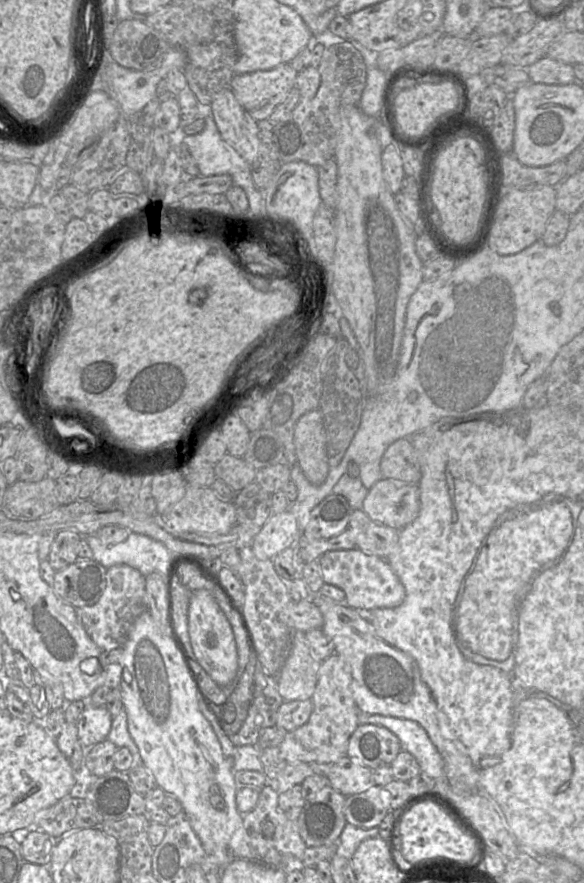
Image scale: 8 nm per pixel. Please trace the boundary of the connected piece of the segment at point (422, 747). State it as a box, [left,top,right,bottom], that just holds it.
[358,710,445,780]

